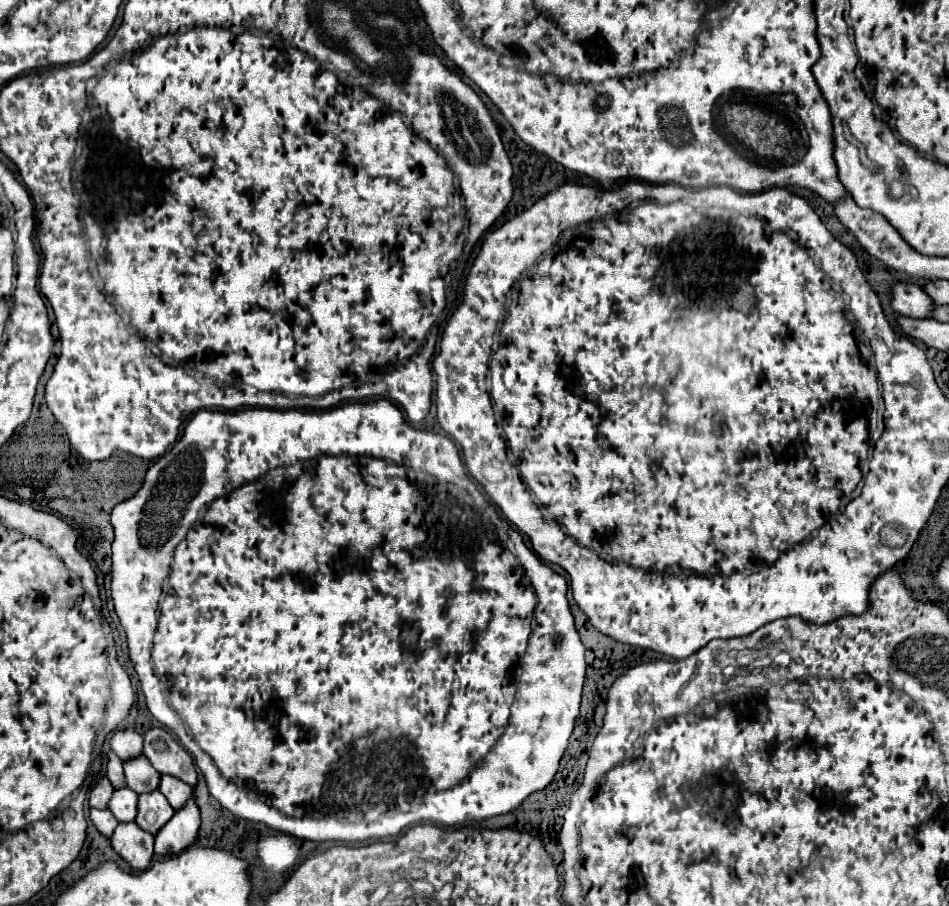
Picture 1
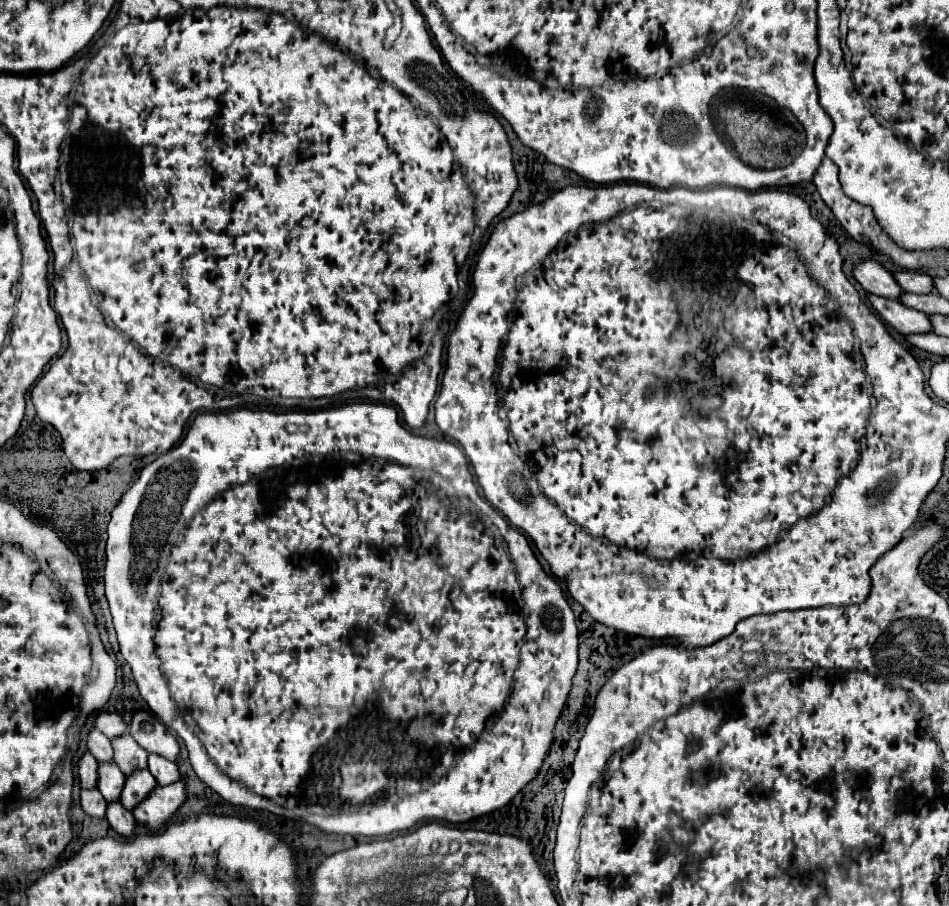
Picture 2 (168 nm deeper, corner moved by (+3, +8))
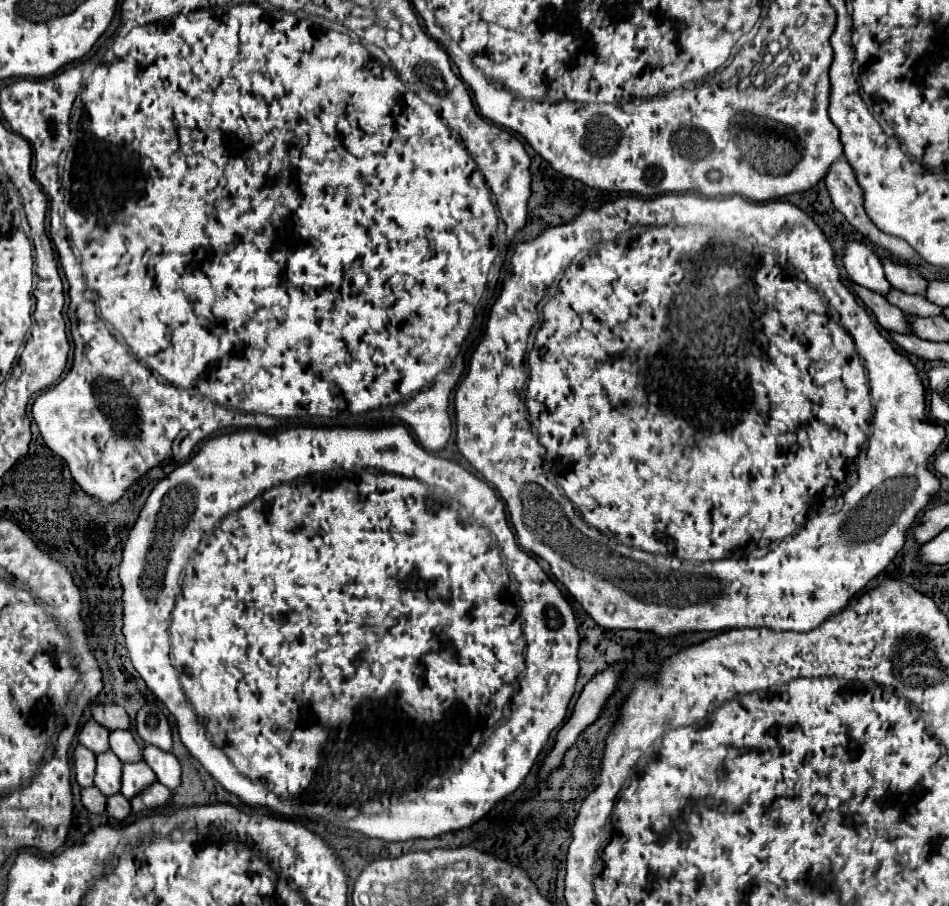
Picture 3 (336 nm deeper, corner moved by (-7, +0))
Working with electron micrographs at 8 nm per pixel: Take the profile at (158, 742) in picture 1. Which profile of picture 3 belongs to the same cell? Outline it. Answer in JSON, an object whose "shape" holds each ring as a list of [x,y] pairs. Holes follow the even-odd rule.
{"shape":[[[145,704],[137,712],[135,728],[145,744],[153,744],[153,746],[161,748],[163,752],[173,750],[171,726],[167,722],[167,716],[163,714],[163,710],[157,704]]]}

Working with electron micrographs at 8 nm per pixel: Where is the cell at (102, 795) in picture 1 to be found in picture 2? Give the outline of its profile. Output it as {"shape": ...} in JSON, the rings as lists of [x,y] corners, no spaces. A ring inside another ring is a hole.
{"shape":[[[85,752],[79,760],[79,780],[81,780],[81,788],[95,788],[97,786],[97,760]]]}

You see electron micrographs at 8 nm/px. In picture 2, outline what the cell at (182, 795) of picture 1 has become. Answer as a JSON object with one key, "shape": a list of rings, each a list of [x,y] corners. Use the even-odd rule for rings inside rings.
{"shape":[[[149,754],[149,772],[155,776],[159,786],[165,784],[173,784],[179,780],[179,770],[175,766],[175,762],[169,762],[167,758],[161,758],[157,754]]]}

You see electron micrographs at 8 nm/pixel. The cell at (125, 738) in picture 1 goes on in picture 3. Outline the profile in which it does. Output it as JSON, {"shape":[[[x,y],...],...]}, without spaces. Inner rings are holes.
{"shape":[[[93,706],[91,712],[93,712],[95,722],[105,726],[109,732],[131,728],[129,714],[121,706]]]}

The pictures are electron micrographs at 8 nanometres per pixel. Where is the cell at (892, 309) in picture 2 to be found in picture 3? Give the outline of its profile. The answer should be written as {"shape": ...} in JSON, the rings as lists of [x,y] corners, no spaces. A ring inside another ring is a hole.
{"shape":[[[853,286],[853,288],[855,288],[855,292],[857,292],[857,296],[863,300],[863,304],[875,314],[877,322],[879,322],[885,330],[889,330],[889,332],[899,332],[899,334],[913,334],[913,328],[911,328],[911,324],[907,322],[907,316],[905,316],[899,308],[895,308],[893,304],[889,304],[889,302],[885,300],[885,296],[875,294],[875,292],[871,292],[871,290],[867,290],[867,288],[861,288],[861,286]]]}

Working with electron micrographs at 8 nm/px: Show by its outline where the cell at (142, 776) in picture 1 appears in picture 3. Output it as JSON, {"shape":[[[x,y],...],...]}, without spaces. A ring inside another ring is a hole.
{"shape":[[[111,732],[111,750],[123,764],[143,760],[143,748],[135,742],[131,732]]]}

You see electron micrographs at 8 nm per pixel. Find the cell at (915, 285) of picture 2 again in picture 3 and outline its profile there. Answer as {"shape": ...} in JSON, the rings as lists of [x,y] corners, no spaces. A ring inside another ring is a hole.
{"shape":[[[885,260],[883,268],[885,268],[885,278],[893,288],[905,294],[925,294],[927,280],[919,274],[919,270],[907,268],[905,264],[897,264],[891,260]]]}

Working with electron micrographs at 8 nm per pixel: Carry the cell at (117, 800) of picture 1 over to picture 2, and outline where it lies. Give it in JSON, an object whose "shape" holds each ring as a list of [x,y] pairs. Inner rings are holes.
{"shape":[[[99,762],[99,770],[97,770],[97,790],[103,794],[103,798],[107,802],[119,800],[121,788],[125,784],[125,774],[117,768],[117,764],[109,762],[109,764],[101,764]]]}

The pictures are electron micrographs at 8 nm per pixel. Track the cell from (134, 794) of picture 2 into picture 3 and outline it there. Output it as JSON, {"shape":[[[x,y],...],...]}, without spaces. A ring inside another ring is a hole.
{"shape":[[[145,762],[143,764],[125,764],[121,794],[127,800],[133,800],[135,796],[139,796],[139,792],[143,792],[145,788],[149,788],[155,782],[157,782],[157,776],[155,776],[155,772],[151,772],[151,768]]]}

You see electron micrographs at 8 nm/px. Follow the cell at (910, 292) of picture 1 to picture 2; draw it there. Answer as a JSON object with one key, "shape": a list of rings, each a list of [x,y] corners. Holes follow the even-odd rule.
{"shape":[[[859,260],[853,266],[853,278],[863,286],[865,292],[871,292],[875,296],[883,298],[899,298],[901,286],[895,282],[895,278],[875,260]]]}

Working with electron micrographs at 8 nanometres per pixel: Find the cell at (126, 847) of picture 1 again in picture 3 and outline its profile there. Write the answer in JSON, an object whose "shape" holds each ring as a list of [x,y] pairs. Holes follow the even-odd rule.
{"shape":[[[121,794],[121,796],[111,796],[107,798],[107,814],[113,816],[115,820],[123,822],[129,814],[131,814],[131,804],[129,800]]]}

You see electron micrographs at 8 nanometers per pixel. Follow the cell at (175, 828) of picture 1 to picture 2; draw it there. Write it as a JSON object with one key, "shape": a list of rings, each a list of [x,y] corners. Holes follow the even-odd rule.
{"shape":[[[179,780],[169,786],[157,786],[145,800],[141,800],[141,804],[137,804],[137,808],[133,808],[133,816],[151,830],[159,830],[183,802],[185,782]]]}

